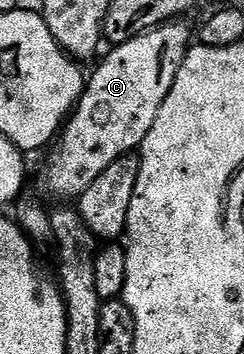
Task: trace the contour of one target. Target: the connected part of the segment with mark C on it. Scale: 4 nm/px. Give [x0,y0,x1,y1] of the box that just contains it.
[48,22,193,198]

